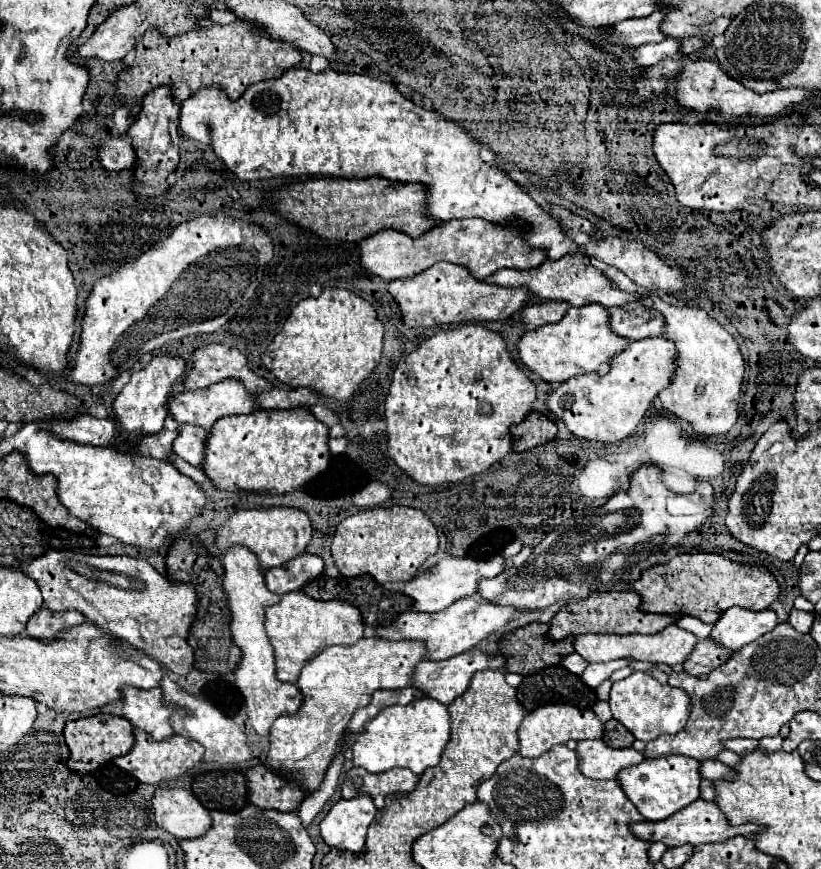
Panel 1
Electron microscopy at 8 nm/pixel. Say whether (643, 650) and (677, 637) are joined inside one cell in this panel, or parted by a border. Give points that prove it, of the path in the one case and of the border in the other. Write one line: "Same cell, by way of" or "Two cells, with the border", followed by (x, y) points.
Same cell, by way of (660, 644)

